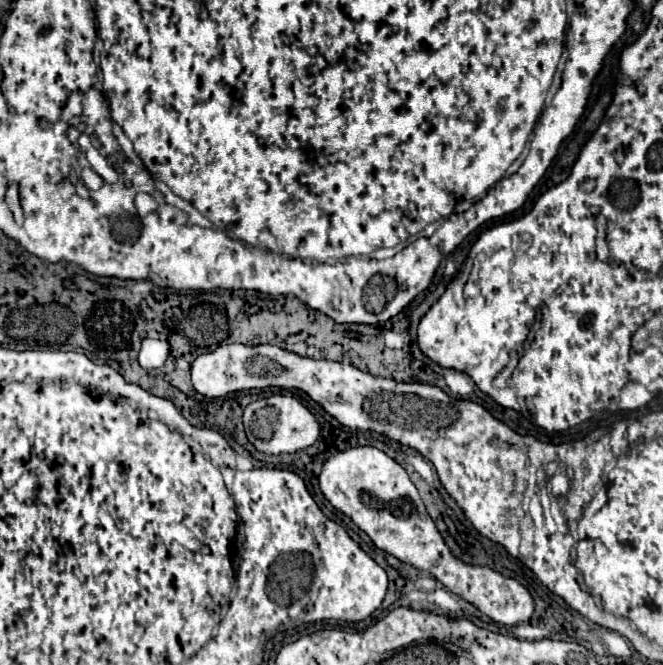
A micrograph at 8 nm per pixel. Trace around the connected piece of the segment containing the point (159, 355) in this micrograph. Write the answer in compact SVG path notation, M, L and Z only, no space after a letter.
M142 340L142 348L138 354L138 362L144 370L162 368L170 356L170 342L168 340Z

